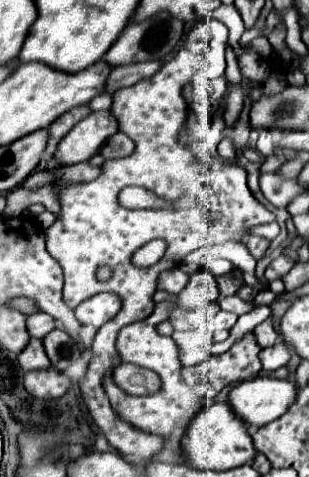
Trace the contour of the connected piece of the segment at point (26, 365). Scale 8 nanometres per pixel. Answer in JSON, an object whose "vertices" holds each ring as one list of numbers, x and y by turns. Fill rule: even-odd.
{"vertices":[[31,338,29,346,19,354,19,366,29,372,29,370,47,370,51,368,51,362,45,354,43,342,37,338]]}

